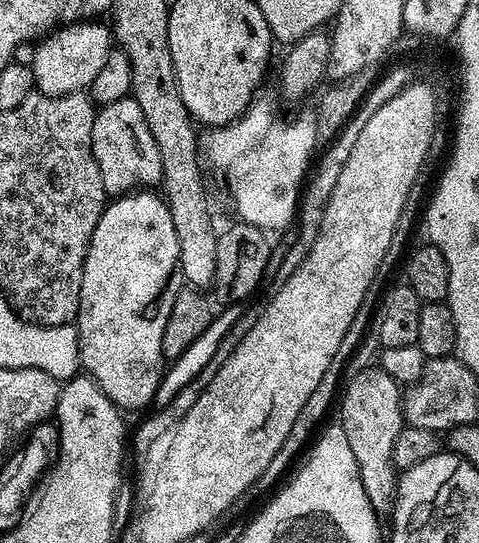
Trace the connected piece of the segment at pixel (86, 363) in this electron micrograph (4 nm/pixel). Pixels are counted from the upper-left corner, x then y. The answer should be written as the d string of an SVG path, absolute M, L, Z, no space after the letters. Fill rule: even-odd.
M131 191L115 196L100 215L96 231L92 231L88 255L84 259L80 307L76 318L78 356L81 368L102 388L104 395L108 395L108 399L112 399L112 403L123 411L150 405L164 381L162 340L164 327L168 327L168 315L172 315L176 292L174 275L176 277L179 272L179 261L180 243L172 221L172 211L166 198L154 194L154 191Z

